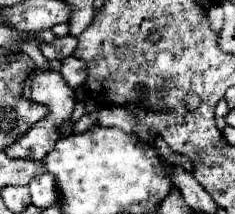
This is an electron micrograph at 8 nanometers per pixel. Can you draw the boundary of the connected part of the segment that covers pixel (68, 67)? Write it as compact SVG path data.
M76 56L64 58L62 68L60 68L60 74L62 74L64 82L66 82L70 88L78 88L78 86L82 86L82 84L86 82L84 62L82 62L82 60L76 60Z

